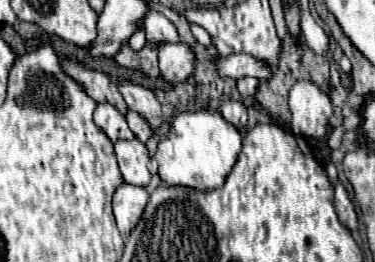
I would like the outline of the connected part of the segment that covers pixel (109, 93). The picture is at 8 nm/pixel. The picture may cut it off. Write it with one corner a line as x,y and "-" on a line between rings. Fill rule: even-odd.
68,60
68,72
66,72
74,82
78,82
86,94
90,98
94,98
96,102
108,102
112,106
116,106
116,110
124,116
126,114
126,102
122,98
122,94
118,92
118,86
102,72
94,72
94,70
86,70
82,64
78,62
70,62

